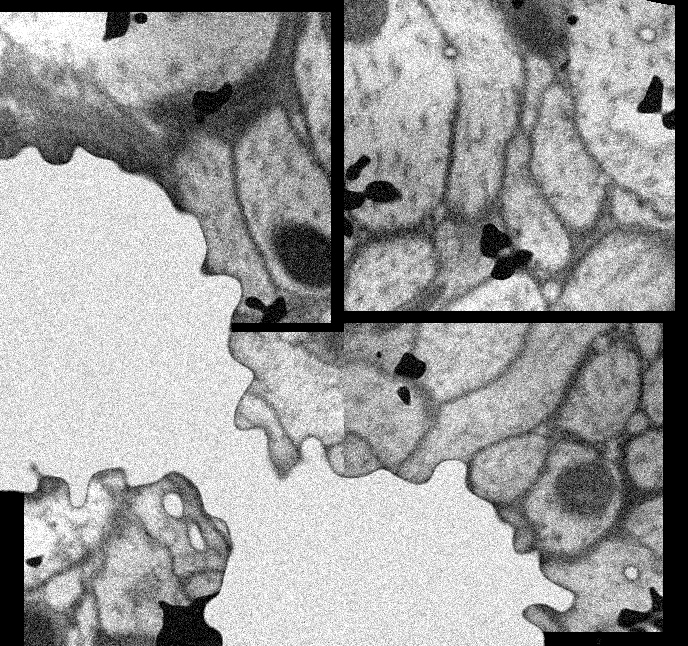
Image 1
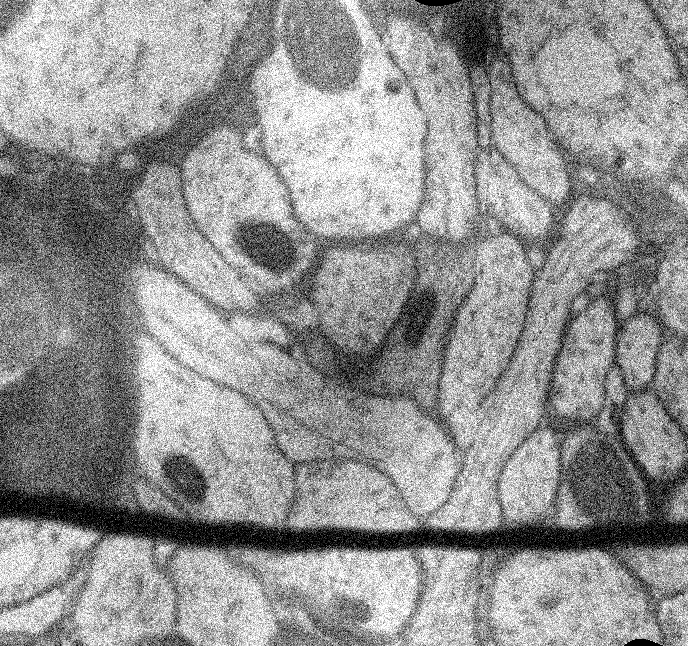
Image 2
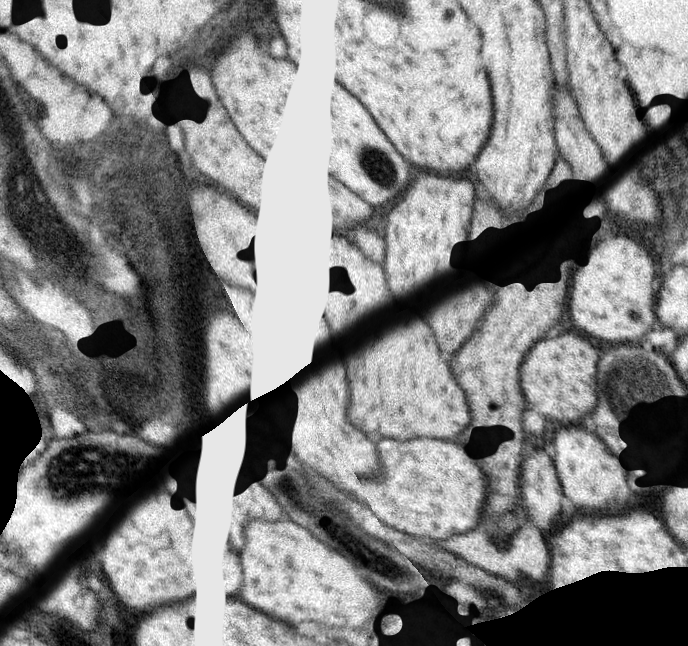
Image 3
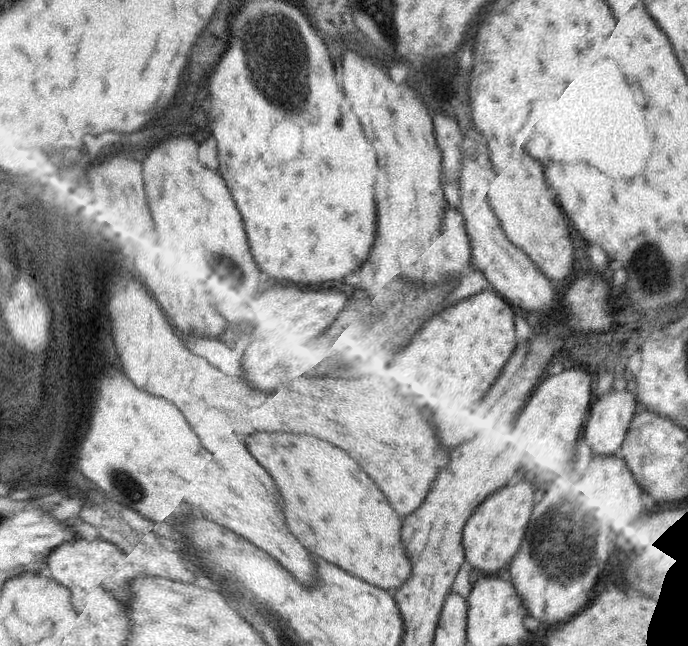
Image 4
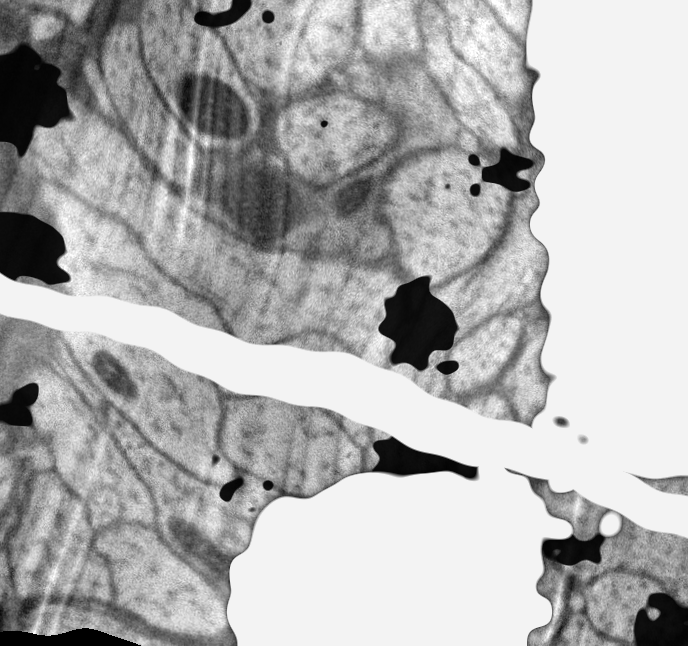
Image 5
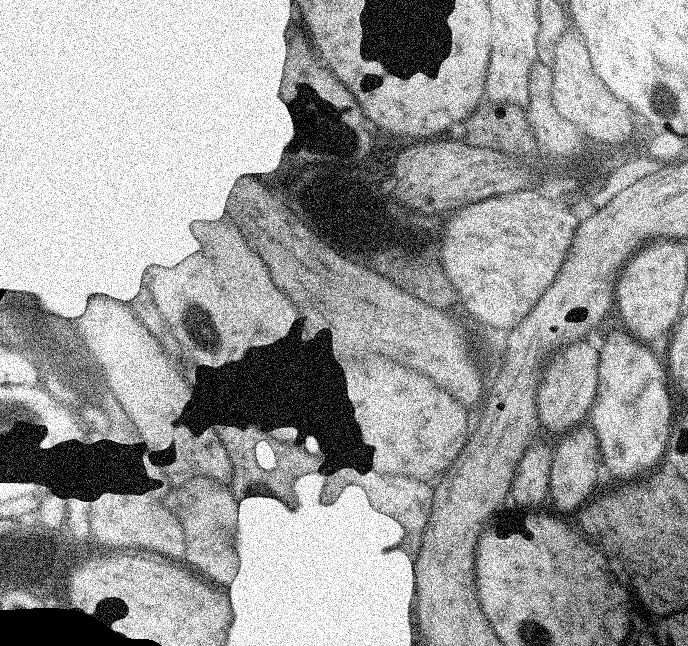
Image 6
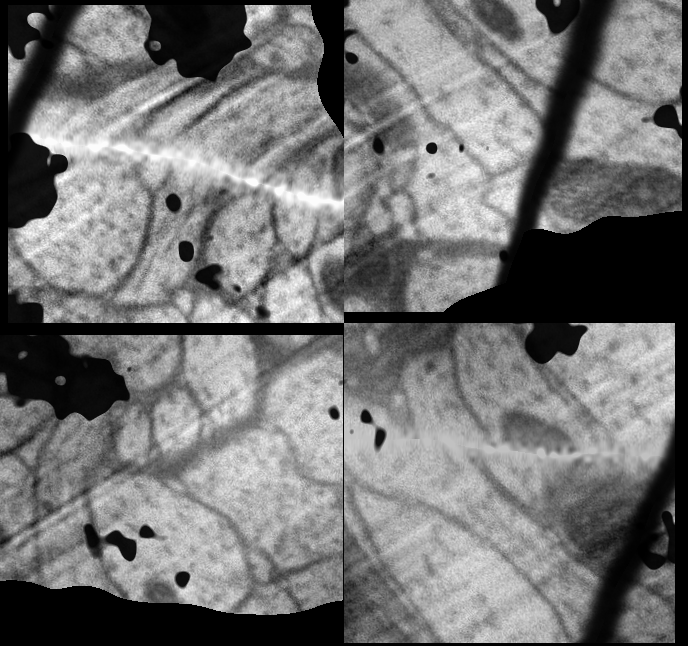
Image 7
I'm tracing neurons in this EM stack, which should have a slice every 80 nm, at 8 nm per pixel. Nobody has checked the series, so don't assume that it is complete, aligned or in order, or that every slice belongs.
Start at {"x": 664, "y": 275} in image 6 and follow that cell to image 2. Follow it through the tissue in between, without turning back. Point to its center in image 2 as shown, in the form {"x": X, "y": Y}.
{"x": 581, "y": 382}

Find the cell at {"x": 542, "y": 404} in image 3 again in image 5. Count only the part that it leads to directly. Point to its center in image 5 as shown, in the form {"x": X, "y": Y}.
{"x": 482, "y": 356}

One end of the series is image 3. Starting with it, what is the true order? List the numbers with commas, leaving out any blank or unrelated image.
3, 4, 2, 1, 5, 6, 7

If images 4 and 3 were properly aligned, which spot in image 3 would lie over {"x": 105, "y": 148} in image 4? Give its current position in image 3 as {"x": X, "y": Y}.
{"x": 168, "y": 56}

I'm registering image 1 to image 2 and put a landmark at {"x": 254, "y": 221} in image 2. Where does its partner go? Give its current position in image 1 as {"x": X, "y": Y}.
{"x": 310, "y": 235}

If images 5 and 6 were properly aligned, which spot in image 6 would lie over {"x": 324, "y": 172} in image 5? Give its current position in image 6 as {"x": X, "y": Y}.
{"x": 414, "y": 209}

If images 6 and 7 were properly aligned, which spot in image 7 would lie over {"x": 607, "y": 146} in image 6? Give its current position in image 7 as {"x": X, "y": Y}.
{"x": 139, "y": 85}

